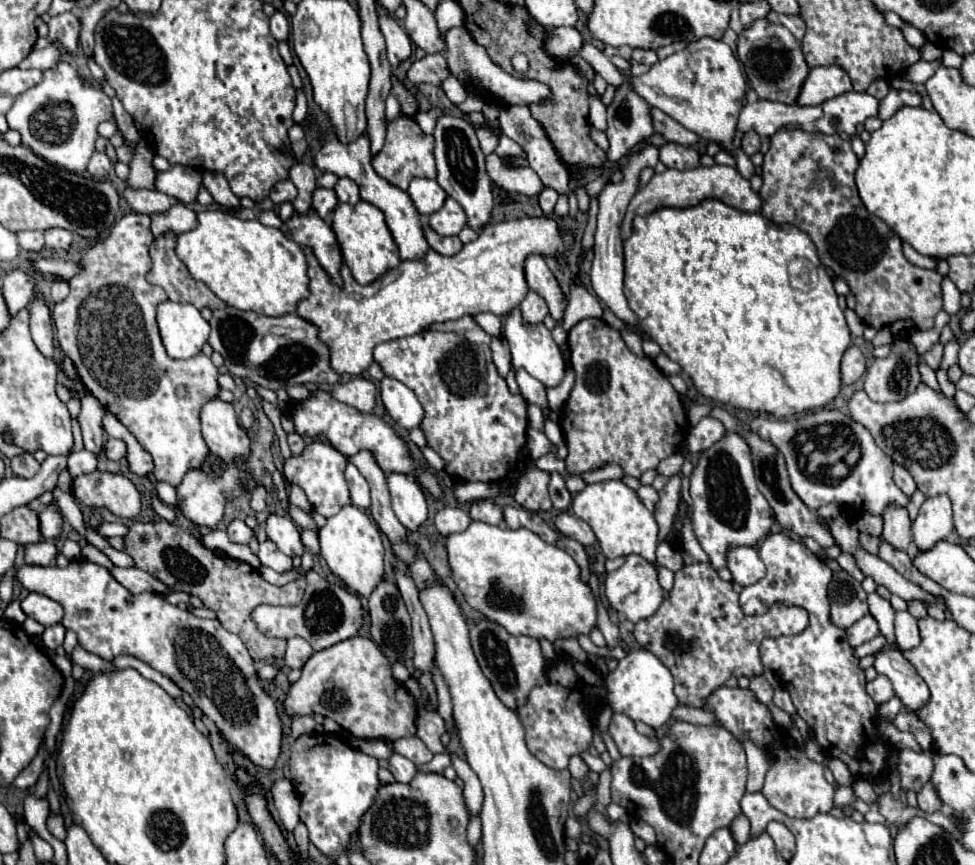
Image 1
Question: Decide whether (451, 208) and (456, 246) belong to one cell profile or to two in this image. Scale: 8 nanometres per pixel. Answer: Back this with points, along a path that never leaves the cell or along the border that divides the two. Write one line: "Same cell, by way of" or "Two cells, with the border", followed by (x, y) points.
Two cells, with the border (427, 220), (430, 225), (430, 228), (432, 228), (432, 230), (435, 230), (438, 234), (441, 234), (442, 236), (458, 235)

